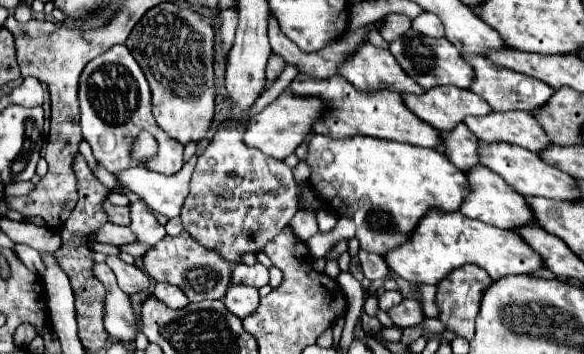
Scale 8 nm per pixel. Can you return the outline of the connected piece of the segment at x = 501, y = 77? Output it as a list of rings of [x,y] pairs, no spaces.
[[[462,53],[462,59],[474,69],[474,79],[470,83],[470,91],[474,91],[476,95],[480,95],[484,101],[488,101],[488,105],[494,111],[510,111],[510,109],[520,109],[520,111],[536,111],[540,105],[544,105],[550,95],[554,93],[554,89],[550,85],[546,85],[544,81],[538,81],[534,77],[526,77],[522,73],[514,73],[510,69],[504,67],[496,67],[494,63],[490,63],[486,57],[482,55],[470,55],[470,53]]]

